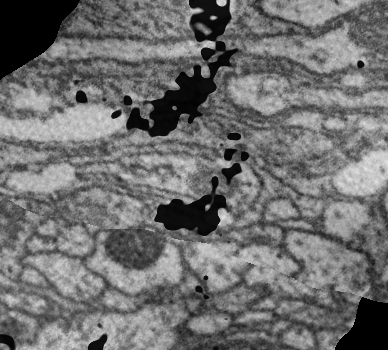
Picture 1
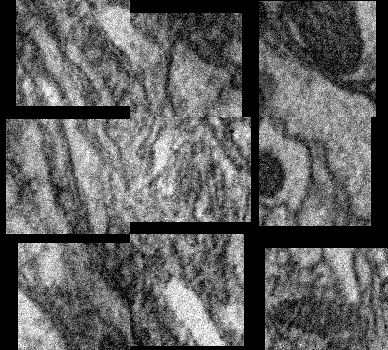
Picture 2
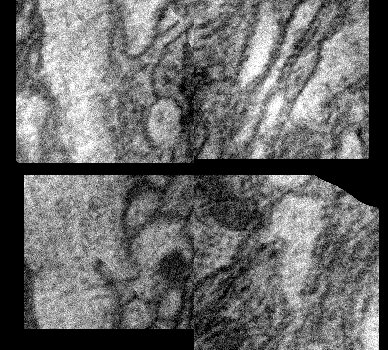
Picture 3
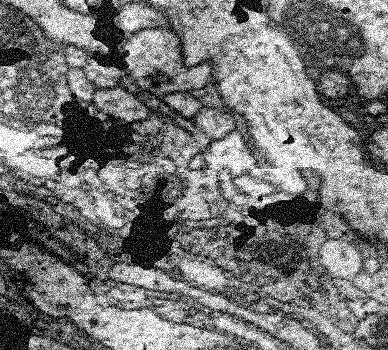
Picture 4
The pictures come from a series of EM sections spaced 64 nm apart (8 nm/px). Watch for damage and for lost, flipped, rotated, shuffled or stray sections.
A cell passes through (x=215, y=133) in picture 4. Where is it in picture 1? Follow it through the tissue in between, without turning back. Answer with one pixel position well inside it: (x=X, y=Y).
(x=218, y=258)

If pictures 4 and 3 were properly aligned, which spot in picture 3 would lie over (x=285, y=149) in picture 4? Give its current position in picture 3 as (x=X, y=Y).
(x=101, y=37)

